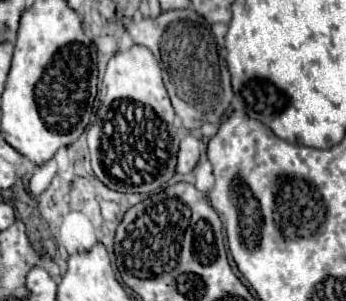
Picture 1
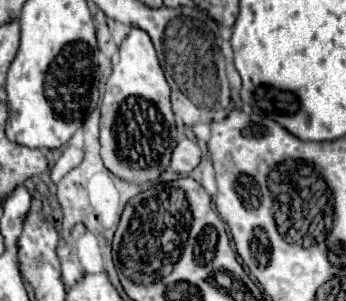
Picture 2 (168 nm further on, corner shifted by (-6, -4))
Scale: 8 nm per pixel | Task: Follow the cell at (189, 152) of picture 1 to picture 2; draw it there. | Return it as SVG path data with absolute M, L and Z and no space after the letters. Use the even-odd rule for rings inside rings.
M182 138L178 144L176 144L176 150L172 152L172 158L170 158L170 166L186 176L190 174L200 162L200 148L194 140L188 140L188 138Z

